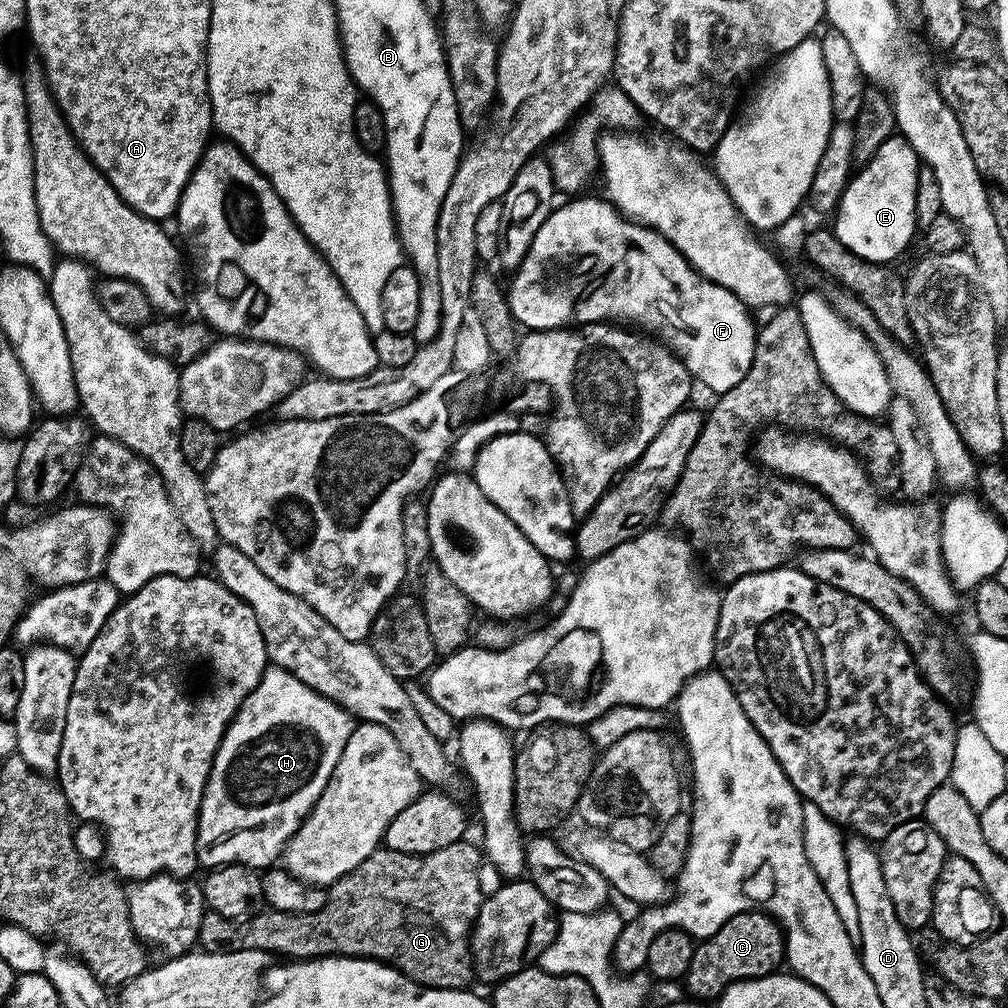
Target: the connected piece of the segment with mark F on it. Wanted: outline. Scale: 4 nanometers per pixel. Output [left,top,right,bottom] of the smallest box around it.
[506,198,758,394]

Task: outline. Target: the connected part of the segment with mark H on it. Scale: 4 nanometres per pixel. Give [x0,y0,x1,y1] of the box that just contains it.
[196,666,354,870]

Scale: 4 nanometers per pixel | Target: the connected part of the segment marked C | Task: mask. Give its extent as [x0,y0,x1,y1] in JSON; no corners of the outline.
[682,910,785,1001]

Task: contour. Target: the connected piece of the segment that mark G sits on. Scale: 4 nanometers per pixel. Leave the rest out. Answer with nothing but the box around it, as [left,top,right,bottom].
[199,838,485,989]

